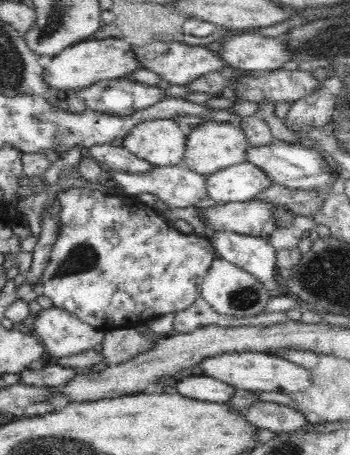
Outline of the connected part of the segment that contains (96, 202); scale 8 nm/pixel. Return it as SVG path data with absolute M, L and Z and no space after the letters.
M69 188L57 193L56 198L62 208L60 214L61 228L51 252L49 265L47 265L47 269L45 269L45 273L43 273L40 281L41 294L52 299L55 307L71 312L79 317L79 320L93 327L103 329L107 333L116 328L141 328L146 321L174 311L176 313L183 311L199 299L205 275L207 275L209 267L211 267L213 261L217 258L216 249L205 235L200 236L195 233L183 235L177 228L167 223L161 217L159 211L153 206L148 207L145 203L141 203L137 196L126 196L124 194L111 196L104 195L101 191L91 190L90 188Z

